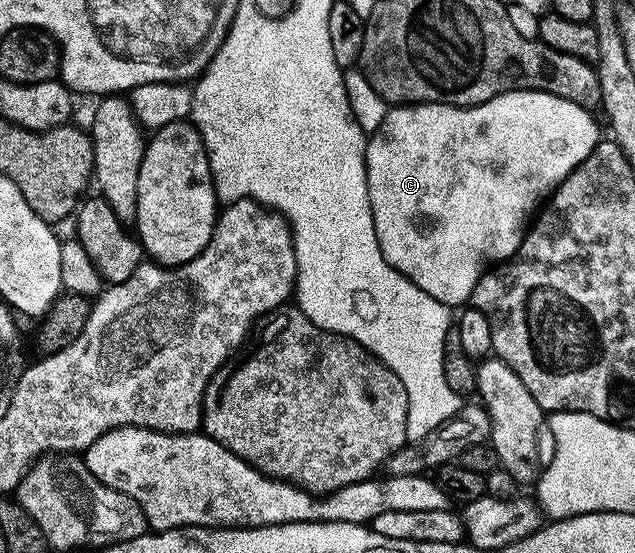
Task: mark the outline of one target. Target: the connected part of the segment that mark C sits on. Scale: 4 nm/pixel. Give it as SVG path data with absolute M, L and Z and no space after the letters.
M509 92L475 108L449 108L447 104L416 104L398 106L391 112L394 113L383 122L382 129L372 136L366 146L366 173L372 214L376 222L376 238L380 242L384 258L398 273L411 280L420 290L424 290L424 294L436 298L436 302L451 310L469 305L474 299L474 291L482 277L491 268L506 263L518 253L544 201L557 192L561 184L597 150L600 143L598 124L590 117L593 115L587 109L547 92Z

